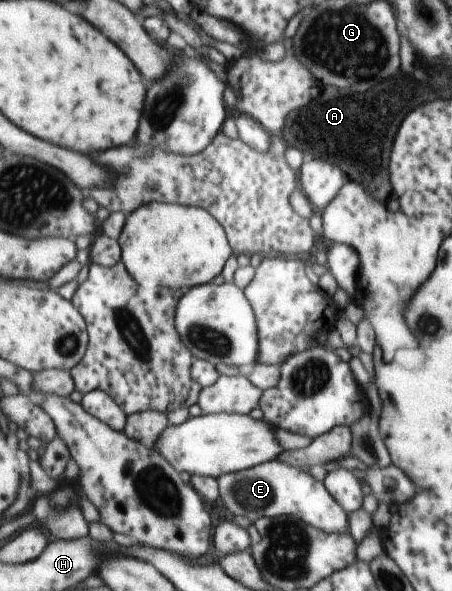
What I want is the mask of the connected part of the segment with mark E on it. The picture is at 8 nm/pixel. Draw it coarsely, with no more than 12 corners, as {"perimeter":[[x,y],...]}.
{"perimeter":[[274,459],[218,478],[233,516],[348,532],[308,472]]}

